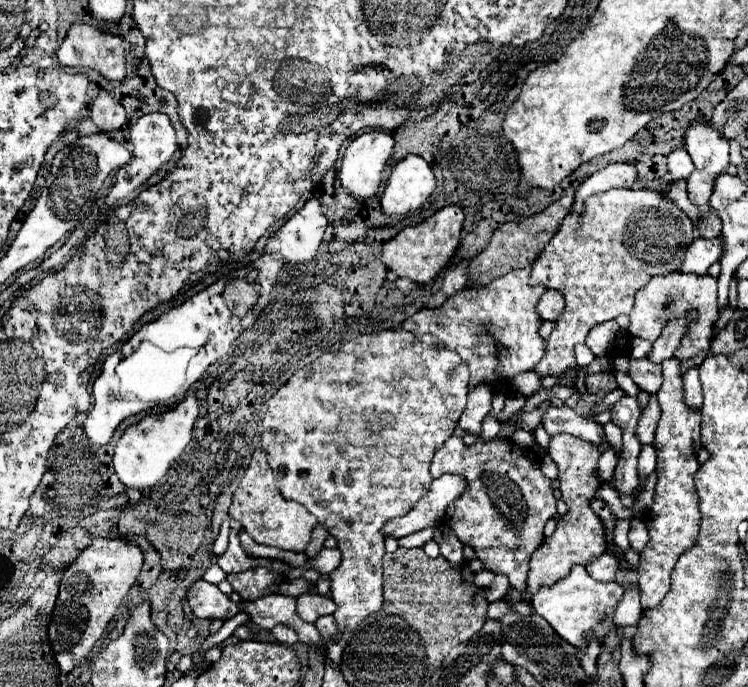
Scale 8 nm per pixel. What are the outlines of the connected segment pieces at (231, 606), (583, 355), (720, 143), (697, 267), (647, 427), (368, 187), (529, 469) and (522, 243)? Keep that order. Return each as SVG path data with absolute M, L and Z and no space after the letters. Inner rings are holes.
M197 580L189 592L187 592L187 602L197 618L207 618L207 620L227 620L233 618L241 604L229 600L215 584Z
M587 344L577 346L577 364L579 366L589 366L593 360L595 360L595 354L589 350Z
M693 120L689 130L685 132L685 150L689 152L689 156L695 164L693 174L687 178L689 200L693 200L693 204L699 208L699 212L703 216L707 216L709 214L709 196L713 194L713 180L717 176L721 176L721 172L725 172L729 166L729 142L721 132L709 128L707 122Z
M697 238L689 246L685 260L681 264L681 272L691 272L691 274L707 274L711 264L721 260L721 242L719 238Z
M653 394L647 408L641 414L639 428L637 428L637 438L641 440L641 444L651 444L653 442L653 434L655 434L659 418L661 418L661 406L657 404L657 396Z
M365 132L361 136L357 136L349 148L345 150L343 156L343 164L339 170L339 180L343 184L343 188L357 200L357 202L365 202L367 198L377 194L377 188L383 180L383 168L391 156L393 150L393 136L385 134L385 132Z
M451 435L431 462L433 478L447 473L465 476L469 490L447 508L445 524L457 532L459 540L465 540L465 544L475 550L487 570L505 574L513 588L525 590L529 558L545 538L545 522L557 512L553 486L541 472L541 464L529 460L527 454L517 450L507 438L477 438L475 444L466 446L460 437Z
M567 190L561 200L553 202L543 212L533 214L529 218L523 218L519 222L505 222L499 230L495 230L493 236L491 236L489 246L481 254L477 254L469 264L469 268L467 268L469 284L467 286L487 284L489 280L493 280L493 276L497 278L497 276L501 276L501 274L505 274L505 272L509 272L513 268L529 266L541 254L545 244L551 240L551 236L557 232L563 218L569 214L571 204L573 204L573 194L575 194L575 190Z

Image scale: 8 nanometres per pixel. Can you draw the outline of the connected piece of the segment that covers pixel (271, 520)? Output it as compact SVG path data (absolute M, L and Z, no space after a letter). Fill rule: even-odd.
M257 448L251 456L251 464L245 470L245 476L239 488L233 494L233 502L229 508L229 516L245 528L245 532L257 542L265 546L275 546L291 552L305 552L311 542L311 532L319 524L319 520L303 506L291 500L283 500L281 492L277 492L273 470L269 468L267 456L261 448Z

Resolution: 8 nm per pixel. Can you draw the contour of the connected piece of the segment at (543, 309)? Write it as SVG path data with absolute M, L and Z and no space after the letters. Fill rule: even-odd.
M547 290L541 298L541 302L537 304L537 312L541 314L543 320L557 320L557 316L561 316L561 312L565 310L565 296L561 296L561 292L553 292Z

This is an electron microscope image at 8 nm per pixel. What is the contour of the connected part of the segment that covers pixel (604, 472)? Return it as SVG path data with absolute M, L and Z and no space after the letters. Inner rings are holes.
M605 448L603 456L599 460L599 478L601 478L601 482L607 482L613 476L615 466L617 466L617 452L615 452L615 448Z

